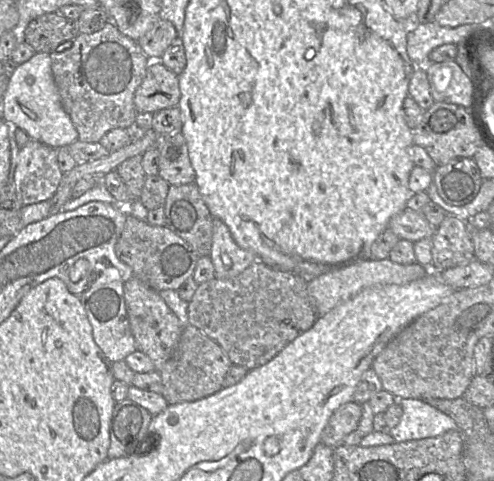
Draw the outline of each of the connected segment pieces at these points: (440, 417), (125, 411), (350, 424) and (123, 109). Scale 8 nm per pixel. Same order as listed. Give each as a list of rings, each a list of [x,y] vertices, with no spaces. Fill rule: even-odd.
[[[394,398],[394,404],[401,405],[403,410],[399,424],[389,430],[395,442],[437,437],[448,431],[461,432],[451,417],[423,400]]]
[[[128,398],[114,404],[109,426],[108,459],[145,452],[152,415]]]
[[[351,401],[341,405],[334,411],[323,429],[320,443],[333,449],[342,445],[344,438],[356,431],[361,416],[362,407],[360,404]]]
[[[112,21],[95,33],[78,34],[72,43],[51,53],[50,58],[62,106],[78,132],[79,141],[99,143],[109,131],[127,129],[135,123],[138,112],[134,105],[134,95],[146,75],[149,58],[138,42],[122,34]]]

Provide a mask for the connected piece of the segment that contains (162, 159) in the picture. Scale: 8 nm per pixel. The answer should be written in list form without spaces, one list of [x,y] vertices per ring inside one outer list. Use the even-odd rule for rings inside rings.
[[[182,132],[162,137],[157,145],[159,176],[170,185],[180,186],[195,182],[195,171],[191,165],[186,139]]]

